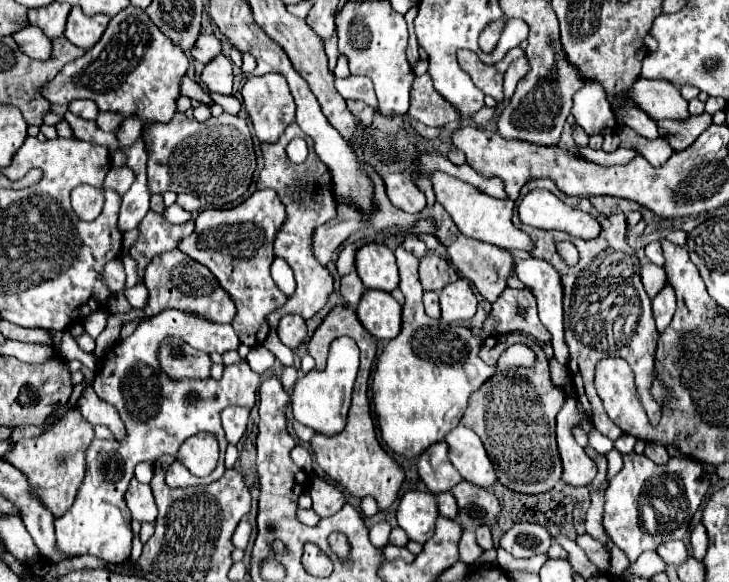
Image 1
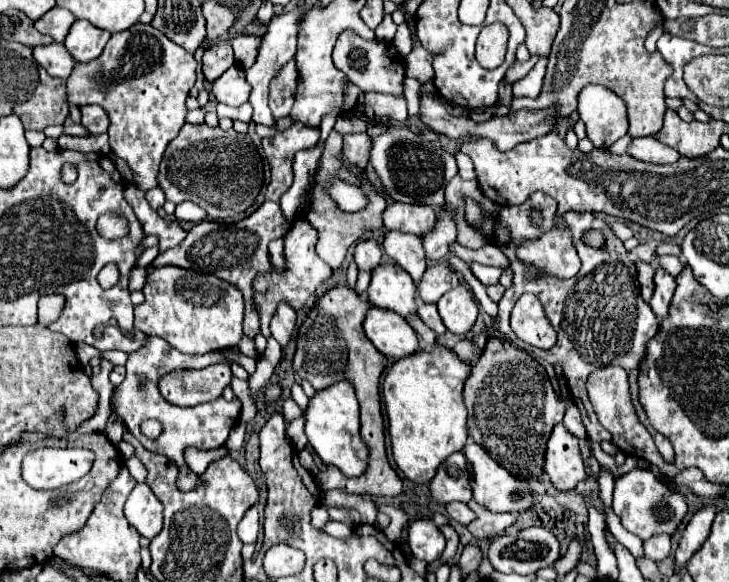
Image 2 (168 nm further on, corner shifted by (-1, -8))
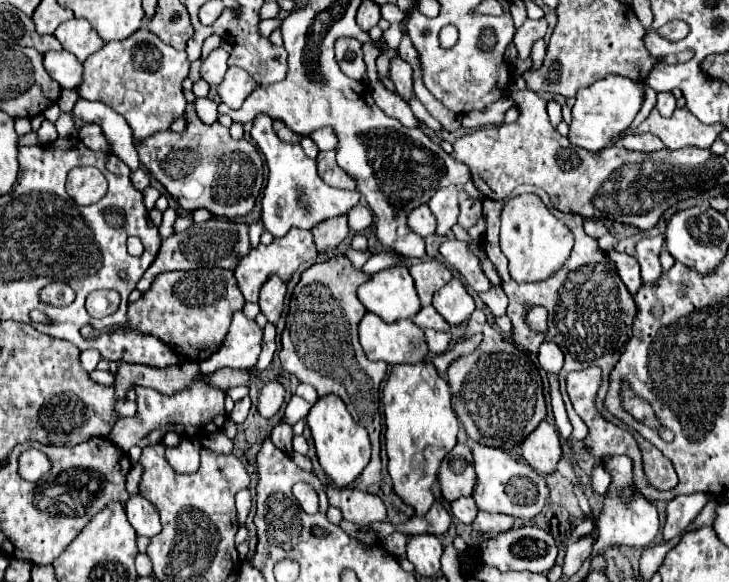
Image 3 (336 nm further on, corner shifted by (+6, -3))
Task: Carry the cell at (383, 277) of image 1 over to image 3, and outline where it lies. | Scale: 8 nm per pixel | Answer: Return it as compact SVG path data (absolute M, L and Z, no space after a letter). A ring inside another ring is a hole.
M395 266L371 276L371 280L359 286L357 296L369 312L389 324L413 318L421 310L413 278L405 266Z

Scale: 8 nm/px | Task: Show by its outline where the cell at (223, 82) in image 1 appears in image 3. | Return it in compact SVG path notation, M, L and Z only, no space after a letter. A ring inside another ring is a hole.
M231 66L231 68L227 70L227 74L225 74L225 80L223 80L221 86L219 86L219 96L221 96L221 100L223 100L229 108L237 110L237 108L241 108L241 104L245 102L245 98L247 98L255 88L257 88L257 82L255 82L245 70Z

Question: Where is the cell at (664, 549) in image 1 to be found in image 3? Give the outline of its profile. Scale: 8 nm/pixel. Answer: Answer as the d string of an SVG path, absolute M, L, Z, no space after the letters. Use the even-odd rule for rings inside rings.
M613 456L611 460L607 460L603 464L605 464L605 470L611 474L611 484L605 494L603 508L601 508L601 514L597 520L597 542L595 542L593 550L597 554L601 554L611 544L647 548L659 532L659 516L657 516L655 504L651 504L637 490L633 490L633 468L631 468L629 458Z

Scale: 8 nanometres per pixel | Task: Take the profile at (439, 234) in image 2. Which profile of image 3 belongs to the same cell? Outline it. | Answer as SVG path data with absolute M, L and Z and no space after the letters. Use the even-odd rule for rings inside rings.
M447 186L443 190L437 190L437 194L429 200L429 208L437 216L437 234L449 232L451 226L457 222L459 214L457 194L459 194L457 186Z

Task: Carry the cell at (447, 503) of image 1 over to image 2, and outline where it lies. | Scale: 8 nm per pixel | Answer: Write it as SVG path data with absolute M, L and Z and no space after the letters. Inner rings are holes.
M458 501L448 503L448 505L446 505L446 513L448 513L448 517L450 517L450 519L458 521L460 525L468 525L468 523L474 519L474 515L472 515L470 507L468 507L468 505L464 505L464 503L458 503Z

